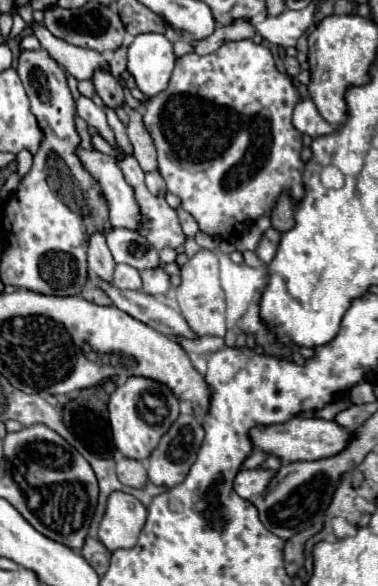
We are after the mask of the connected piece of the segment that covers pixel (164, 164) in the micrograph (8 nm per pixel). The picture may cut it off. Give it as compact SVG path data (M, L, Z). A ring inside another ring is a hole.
M239 40L239 42L227 42L223 44L219 50L207 54L207 56L201 56L201 54L185 54L181 58L175 60L175 70L171 74L171 82L169 82L169 88L163 90L161 94L149 98L149 104L145 108L145 126L155 142L155 148L157 148L157 154L159 154L159 172L163 176L163 180L167 182L167 190L175 196L181 198L181 208L185 208L199 224L201 232L209 234L209 236L215 236L215 238L221 238L221 240L233 240L237 236L235 230L243 230L245 226L253 224L257 218L261 216L269 216L271 210L275 208L275 202L277 198L287 192L289 198L293 200L291 196L291 188L295 186L295 200L301 200L303 198L303 186L297 186L301 182L301 174L303 174L303 160L301 160L301 132L291 124L291 114L293 114L293 108L295 104L299 102L299 92L293 84L293 78L285 72L281 72L273 60L273 54L261 46L261 44L255 44L253 40Z

